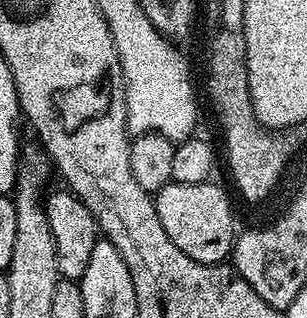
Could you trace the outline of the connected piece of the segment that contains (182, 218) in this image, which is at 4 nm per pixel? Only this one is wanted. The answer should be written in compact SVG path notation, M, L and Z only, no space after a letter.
M214 182L203 184L168 183L156 193L159 222L167 230L167 238L195 262L220 264L230 259L235 231L233 232L233 208L229 196Z

